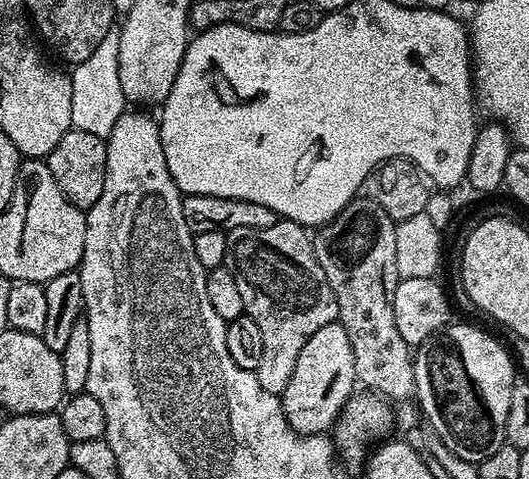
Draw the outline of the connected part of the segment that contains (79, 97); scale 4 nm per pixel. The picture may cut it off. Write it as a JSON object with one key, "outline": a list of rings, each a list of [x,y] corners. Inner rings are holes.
{"outline":[[[111,27],[109,34],[101,38],[101,43],[85,62],[74,65],[70,69],[71,127],[85,130],[85,134],[97,134],[106,137],[117,126],[117,118],[125,111],[125,101],[121,90],[121,74],[119,73],[119,28]]]}

